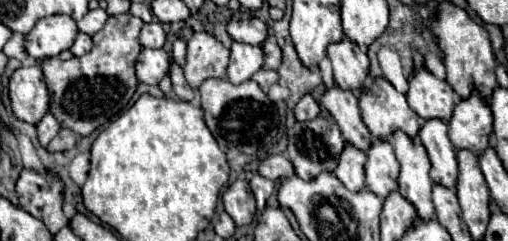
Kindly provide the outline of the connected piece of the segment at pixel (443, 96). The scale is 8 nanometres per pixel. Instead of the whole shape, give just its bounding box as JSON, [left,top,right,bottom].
[406,68,458,122]

